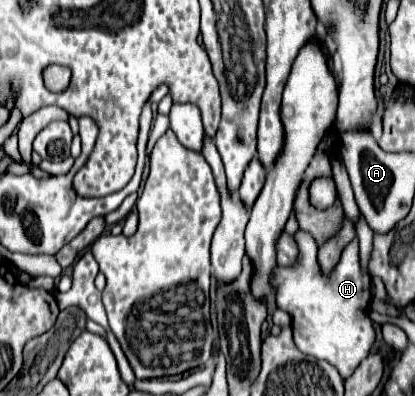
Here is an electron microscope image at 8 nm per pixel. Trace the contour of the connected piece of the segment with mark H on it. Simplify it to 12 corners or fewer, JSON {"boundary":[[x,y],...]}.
{"boundary":[[294,234],[276,306],[300,352],[346,380],[372,352],[370,274],[358,240],[332,272]]}

